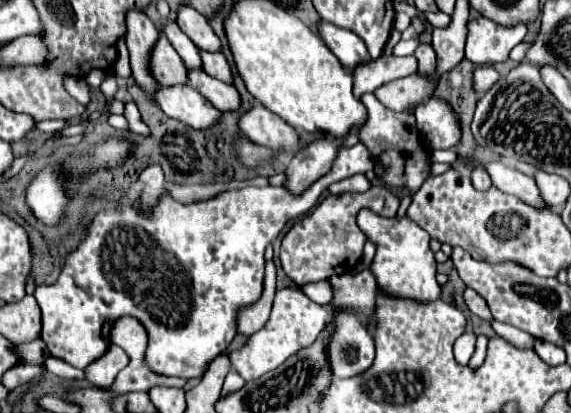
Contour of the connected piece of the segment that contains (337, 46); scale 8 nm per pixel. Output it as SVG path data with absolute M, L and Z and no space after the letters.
M322 20L320 36L324 38L326 46L340 58L342 66L346 70L350 70L350 72L356 70L358 64L372 62L372 58L370 58L370 54L366 50L366 44L354 32L342 30L342 28L338 28L338 26Z

